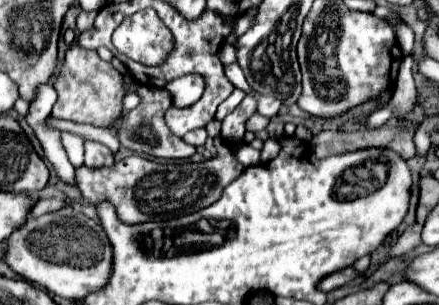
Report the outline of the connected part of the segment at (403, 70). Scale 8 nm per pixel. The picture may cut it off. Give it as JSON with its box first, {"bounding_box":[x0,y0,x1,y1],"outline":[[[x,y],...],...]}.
{"bounding_box":[366,55,418,127],"outline":[[[406,55],[404,61],[402,61],[402,65],[400,65],[398,83],[394,85],[394,97],[392,97],[392,101],[390,101],[384,109],[372,113],[372,115],[366,119],[366,121],[370,123],[370,127],[380,127],[380,125],[386,123],[390,117],[406,115],[406,113],[410,113],[410,111],[414,109],[414,105],[416,105],[416,95],[418,95],[416,83],[414,83],[414,77],[412,77],[414,65],[416,65],[414,57],[412,57],[412,55]]]}

